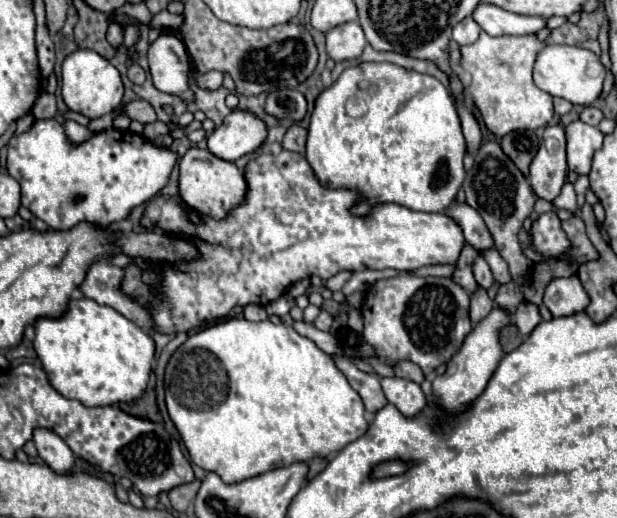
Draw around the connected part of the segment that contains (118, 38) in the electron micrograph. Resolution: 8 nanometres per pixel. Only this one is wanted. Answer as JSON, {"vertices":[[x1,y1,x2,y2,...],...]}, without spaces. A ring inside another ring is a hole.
{"vertices":[[112,22,112,24,108,26,108,42,110,42,114,48,120,48,120,46,122,46,122,42,124,42,124,32,122,32,122,26,120,26,120,24]]}

